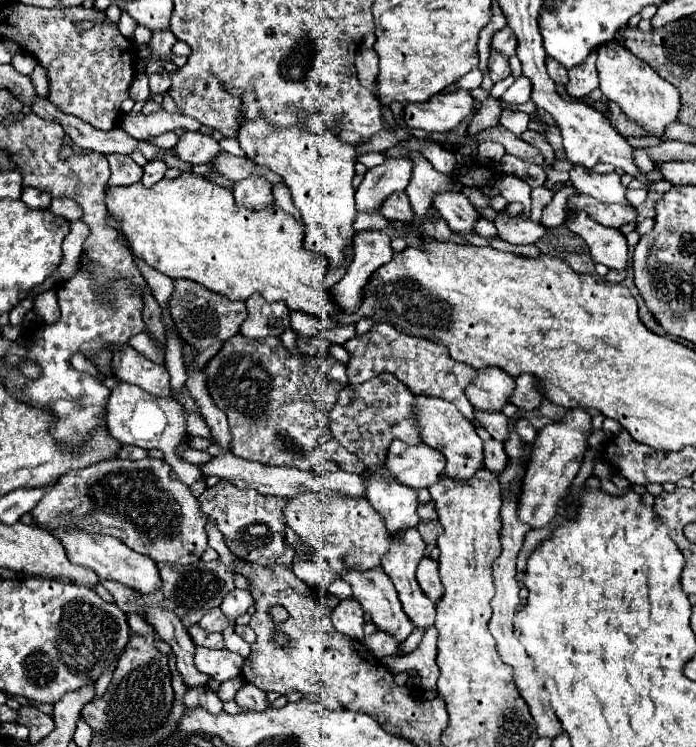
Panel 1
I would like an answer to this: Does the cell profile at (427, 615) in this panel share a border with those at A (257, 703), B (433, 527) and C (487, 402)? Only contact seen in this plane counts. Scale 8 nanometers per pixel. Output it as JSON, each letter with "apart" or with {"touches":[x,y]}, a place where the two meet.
{"A":"apart","B":{"touches":[422,540]},"C":"apart"}

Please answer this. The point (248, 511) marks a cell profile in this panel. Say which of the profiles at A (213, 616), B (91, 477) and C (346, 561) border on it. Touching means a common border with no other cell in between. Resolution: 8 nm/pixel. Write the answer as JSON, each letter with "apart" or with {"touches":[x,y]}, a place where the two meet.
{"A":"apart","B":{"touches":[202,511]},"C":{"touches":[283,512]}}

